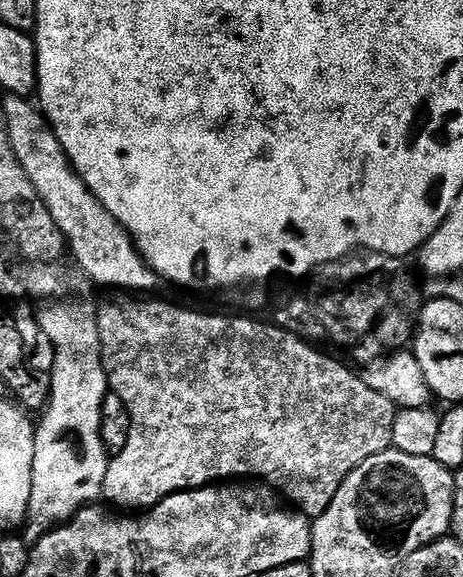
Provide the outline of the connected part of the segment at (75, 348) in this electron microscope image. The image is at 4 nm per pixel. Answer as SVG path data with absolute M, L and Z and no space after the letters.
M57 301L39 313L44 340L49 342L53 350L53 371L49 378L45 414L41 421L39 417L33 434L35 463L31 475L31 503L29 516L23 526L24 536L33 543L46 533L53 532L58 525L70 521L79 510L100 502L105 491L111 457L106 453L101 438L101 408L110 387L101 358L97 311L98 306L89 301Z

